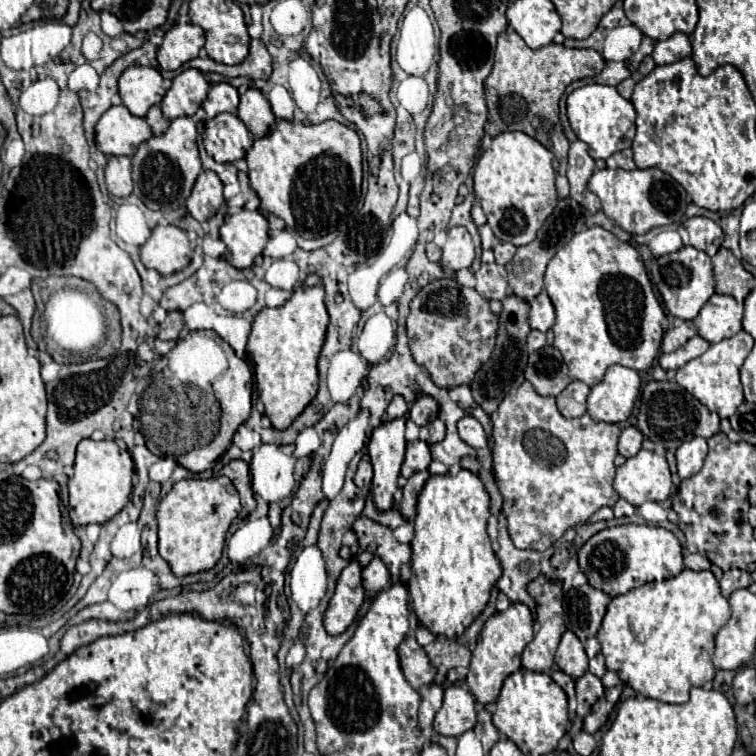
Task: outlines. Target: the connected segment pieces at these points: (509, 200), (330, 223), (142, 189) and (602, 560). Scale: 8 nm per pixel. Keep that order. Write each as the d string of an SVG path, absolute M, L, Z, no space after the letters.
M504 132L492 140L492 146L482 152L474 166L474 192L480 200L480 206L488 218L488 226L494 236L510 242L514 246L526 246L536 238L536 232L544 224L544 220L552 214L558 196L554 184L554 168L552 168L552 152L546 150L538 140L524 132Z
M276 120L268 136L256 138L246 154L250 186L260 196L260 208L282 218L288 230L296 230L302 238L320 238L338 228L338 222L348 216L360 200L362 184L362 154L358 134L348 126L328 120L322 124L304 126L300 122Z
M182 116L182 118L176 118L170 122L168 132L164 132L162 136L152 136L150 140L146 140L138 146L138 152L132 158L134 194L150 210L168 212L168 210L184 206L198 174L202 172L196 138L198 138L198 134L196 134L194 118Z
M624 524L616 528L606 528L592 536L578 552L580 570L588 576L588 582L610 594L626 594L632 588L638 588L646 582L660 582L684 570L682 546L678 538L666 528L652 524Z

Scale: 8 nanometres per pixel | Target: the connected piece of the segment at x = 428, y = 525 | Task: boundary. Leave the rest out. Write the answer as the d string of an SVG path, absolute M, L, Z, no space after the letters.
M464 468L456 474L430 474L418 496L408 592L418 622L434 634L460 636L484 610L490 590L502 574L486 532L488 516L490 496L482 480Z

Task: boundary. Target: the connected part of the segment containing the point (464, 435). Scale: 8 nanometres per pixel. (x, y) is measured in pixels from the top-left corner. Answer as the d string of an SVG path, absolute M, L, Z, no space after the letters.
M464 416L460 418L458 422L458 432L460 432L460 438L470 444L472 448L486 448L488 446L488 440L486 440L486 434L484 434L484 428L482 424L474 418L474 416Z

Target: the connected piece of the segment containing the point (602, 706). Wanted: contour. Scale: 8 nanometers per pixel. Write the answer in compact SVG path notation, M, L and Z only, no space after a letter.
M604 692L602 700L598 700L598 702L594 704L592 712L584 718L584 730L586 730L586 732L590 732L590 734L594 734L596 730L600 730L600 728L606 724L608 714L610 714L610 706L608 706L606 692Z

